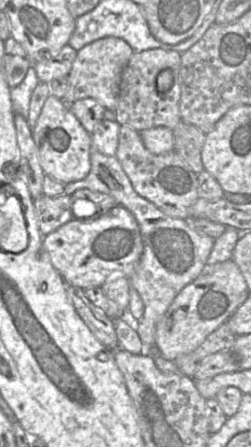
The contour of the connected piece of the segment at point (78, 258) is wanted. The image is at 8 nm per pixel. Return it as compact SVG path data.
M122 206L90 217L73 219L44 235L43 247L66 285L87 289L134 273L143 253L143 240L134 216Z

